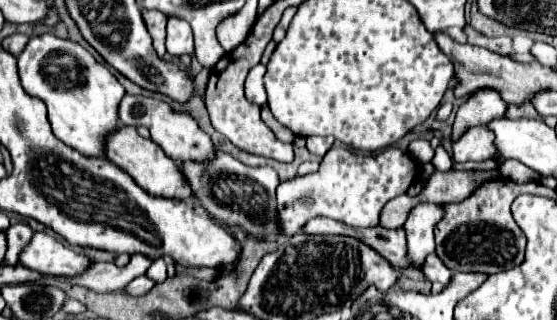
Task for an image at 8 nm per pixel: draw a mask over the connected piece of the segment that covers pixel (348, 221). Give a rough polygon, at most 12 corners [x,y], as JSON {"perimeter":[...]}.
{"perimeter":[[331,147],[277,187],[287,237],[315,217],[375,227],[421,165]]}

